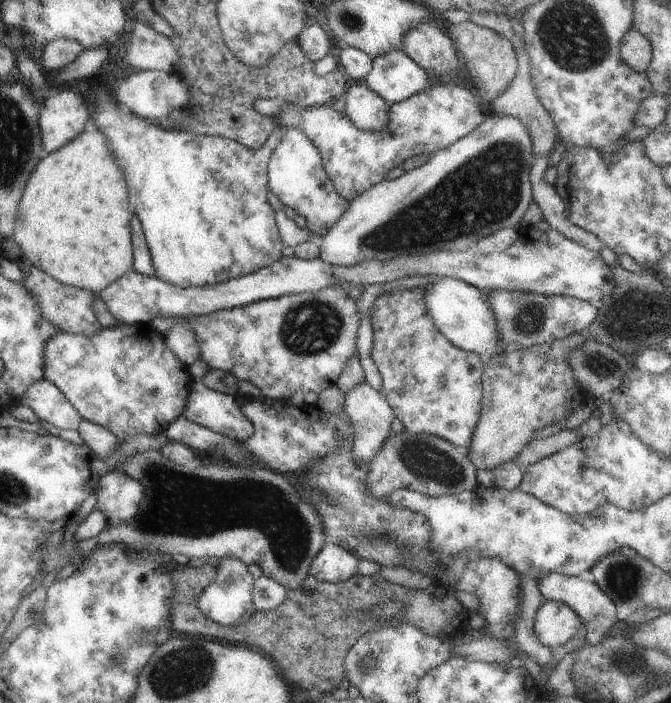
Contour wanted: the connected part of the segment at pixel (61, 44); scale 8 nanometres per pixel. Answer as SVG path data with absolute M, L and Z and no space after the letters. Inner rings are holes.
M54 39L42 47L38 60L44 72L54 72L76 60L83 50L83 46L76 41Z

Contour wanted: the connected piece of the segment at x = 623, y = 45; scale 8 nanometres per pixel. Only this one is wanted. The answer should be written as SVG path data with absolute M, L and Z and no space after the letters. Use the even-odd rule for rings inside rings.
M630 29L620 43L619 53L632 70L645 73L652 58L652 47L641 32Z

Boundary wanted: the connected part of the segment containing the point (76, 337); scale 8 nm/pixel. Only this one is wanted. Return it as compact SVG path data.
M120 323L112 328L100 329L95 335L59 331L44 345L43 355L43 380L57 386L82 419L107 428L120 442L134 435L160 434L185 410L193 381L189 370L167 347L164 335L150 323Z

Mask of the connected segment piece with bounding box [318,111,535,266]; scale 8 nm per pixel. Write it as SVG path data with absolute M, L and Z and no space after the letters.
M492 111L471 133L459 138L454 144L436 151L424 164L415 169L404 171L402 176L394 180L382 180L368 188L367 191L359 194L354 200L351 200L348 210L344 212L340 220L320 238L318 242L319 257L329 265L350 266L366 259L385 261L402 255L422 255L437 250L456 252L474 250L485 241L486 237L498 232L498 230L502 230L504 227L523 226L522 218L524 213L533 203L530 169L534 159L533 142L524 123L516 117Z

